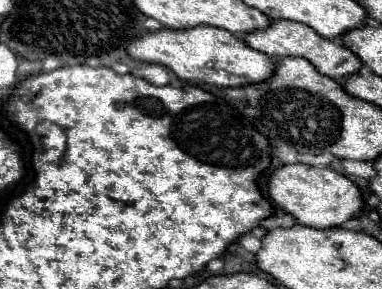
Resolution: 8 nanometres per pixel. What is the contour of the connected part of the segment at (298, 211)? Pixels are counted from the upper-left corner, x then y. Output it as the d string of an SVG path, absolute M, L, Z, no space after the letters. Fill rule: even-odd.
M288 164L274 170L268 180L268 196L278 208L292 214L300 224L318 230L342 226L346 220L360 214L364 206L360 188L346 176L330 168L316 168L306 164Z

